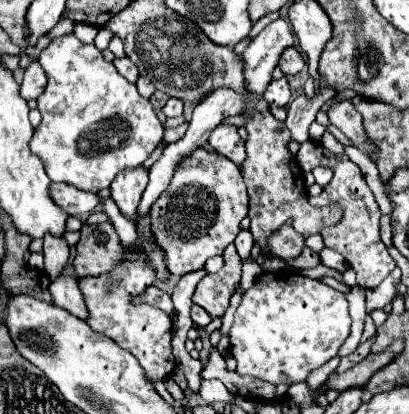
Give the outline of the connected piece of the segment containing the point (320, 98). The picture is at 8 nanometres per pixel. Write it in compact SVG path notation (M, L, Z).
M326 91L326 93L314 93L312 97L308 95L298 95L290 105L288 105L288 117L286 117L286 127L292 133L292 141L304 143L308 141L308 127L314 123L316 113L320 107L330 101L336 95L336 91Z

